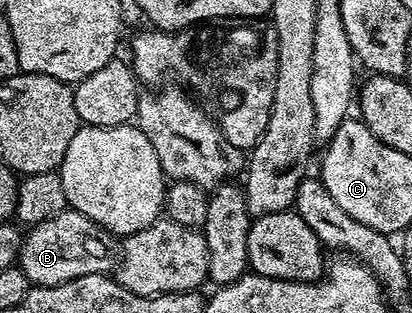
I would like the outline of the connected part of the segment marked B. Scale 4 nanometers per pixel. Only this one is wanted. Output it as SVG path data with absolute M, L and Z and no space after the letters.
M68 207L61 211L61 215L30 226L22 234L17 265L35 287L60 285L81 279L81 275L107 275L113 269L113 253L111 257L106 239L104 230L76 209Z

